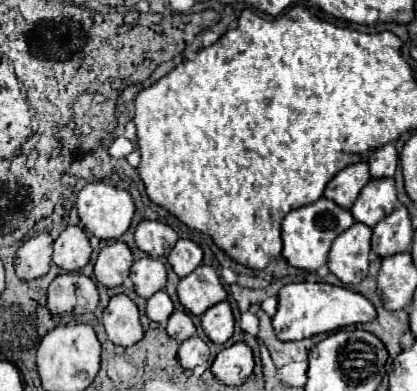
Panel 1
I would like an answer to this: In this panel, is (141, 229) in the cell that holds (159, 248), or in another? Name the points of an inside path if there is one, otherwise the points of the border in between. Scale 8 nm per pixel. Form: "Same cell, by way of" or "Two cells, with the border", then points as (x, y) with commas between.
Same cell, by way of (155, 229)

